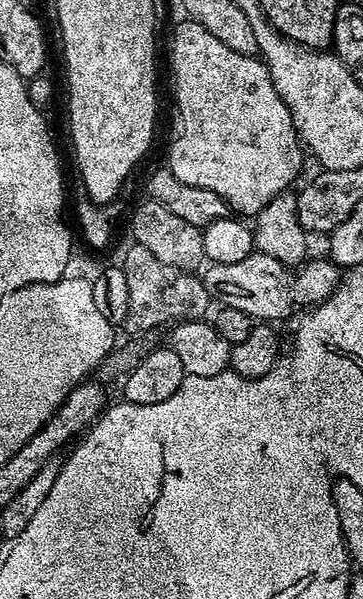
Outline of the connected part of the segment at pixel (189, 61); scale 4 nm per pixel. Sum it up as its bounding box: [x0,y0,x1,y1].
[167,20,306,216]

